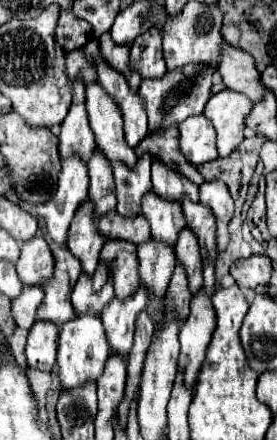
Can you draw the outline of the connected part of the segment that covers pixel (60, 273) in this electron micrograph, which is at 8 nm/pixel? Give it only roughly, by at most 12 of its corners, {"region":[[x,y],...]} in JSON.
{"region":[[54,245],[54,277],[38,319],[62,327],[76,317],[70,303],[82,269],[66,245]]}

